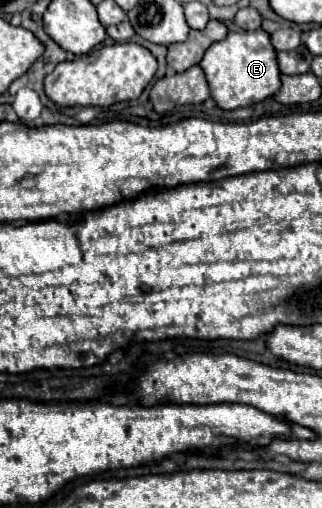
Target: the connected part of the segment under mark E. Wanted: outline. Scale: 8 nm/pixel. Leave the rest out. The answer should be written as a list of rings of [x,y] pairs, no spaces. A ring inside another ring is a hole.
[[[263,29],[259,31],[237,31],[237,33],[229,33],[223,41],[213,43],[199,67],[203,69],[209,89],[211,89],[211,97],[215,99],[217,107],[221,109],[237,109],[237,107],[249,107],[251,103],[259,103],[271,95],[275,95],[281,87],[281,71],[277,65],[277,53],[271,45],[271,37],[269,33],[265,33]]]

